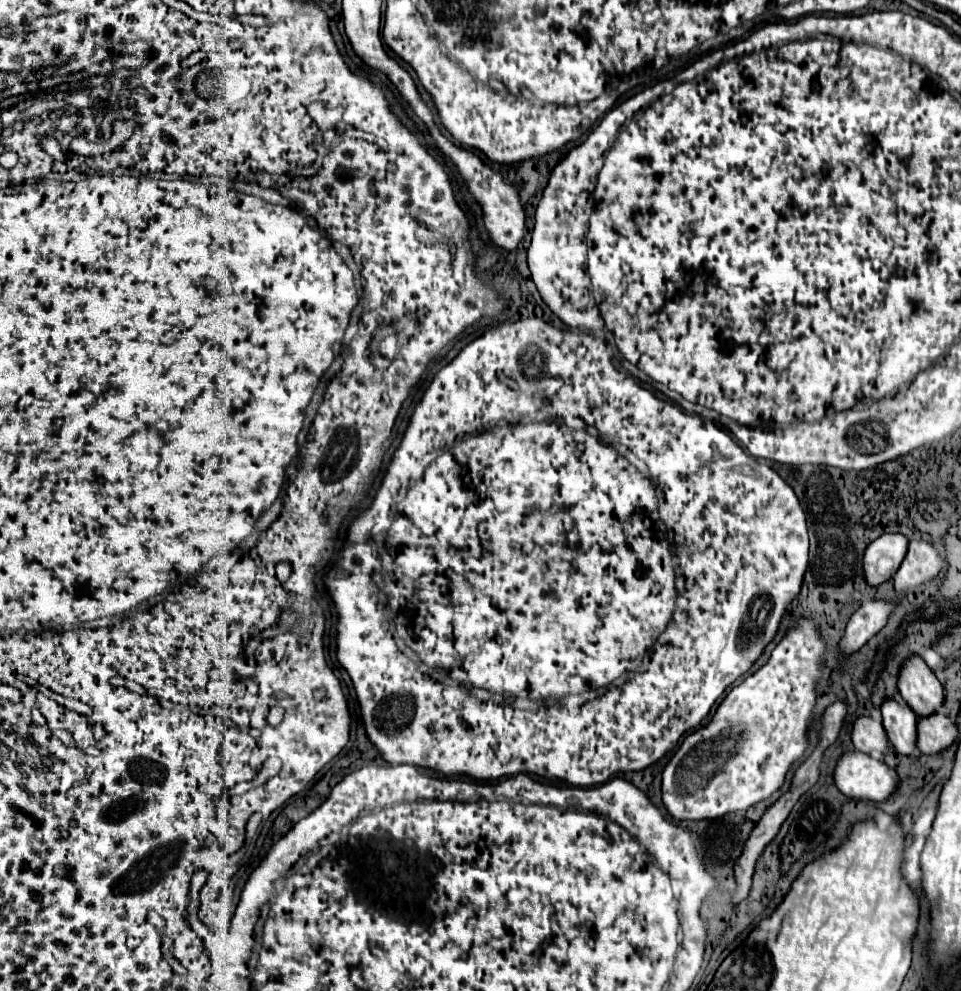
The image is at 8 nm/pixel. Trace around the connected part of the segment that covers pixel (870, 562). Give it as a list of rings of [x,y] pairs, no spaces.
[[[882,534],[864,552],[864,576],[868,586],[880,586],[900,568],[908,550],[908,538],[902,534]]]

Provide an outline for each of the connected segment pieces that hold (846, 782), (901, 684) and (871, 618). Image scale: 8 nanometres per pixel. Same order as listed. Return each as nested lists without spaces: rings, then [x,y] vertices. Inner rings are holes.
[[[844,752],[834,768],[836,788],[854,800],[886,800],[898,786],[898,774],[862,752]]]
[[[908,656],[898,672],[898,690],[916,716],[934,714],[944,702],[944,688],[928,664],[918,656]]]
[[[874,600],[874,602],[864,602],[848,620],[844,636],[838,642],[840,654],[850,656],[858,652],[876,632],[880,632],[892,612],[894,604],[884,602],[884,600]]]

